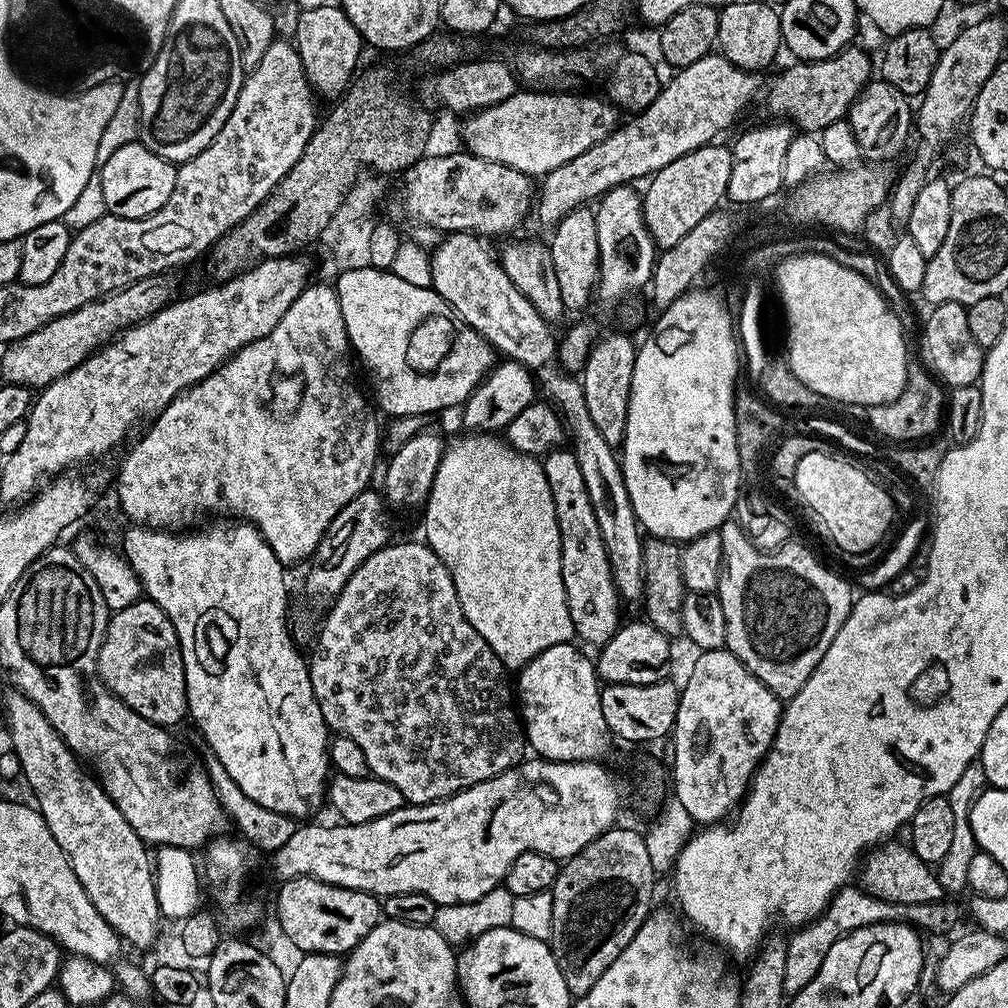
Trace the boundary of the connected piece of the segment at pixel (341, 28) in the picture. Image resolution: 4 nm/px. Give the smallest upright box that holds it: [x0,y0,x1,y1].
[294,2,362,102]

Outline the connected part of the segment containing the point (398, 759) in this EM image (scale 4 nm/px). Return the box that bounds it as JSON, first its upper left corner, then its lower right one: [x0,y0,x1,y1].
[308,540,526,804]

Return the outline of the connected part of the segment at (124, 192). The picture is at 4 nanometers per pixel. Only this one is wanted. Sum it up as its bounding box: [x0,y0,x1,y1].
[98,142,177,220]

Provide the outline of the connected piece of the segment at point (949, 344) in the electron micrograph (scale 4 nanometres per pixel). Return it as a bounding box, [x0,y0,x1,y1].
[918,302,986,389]

